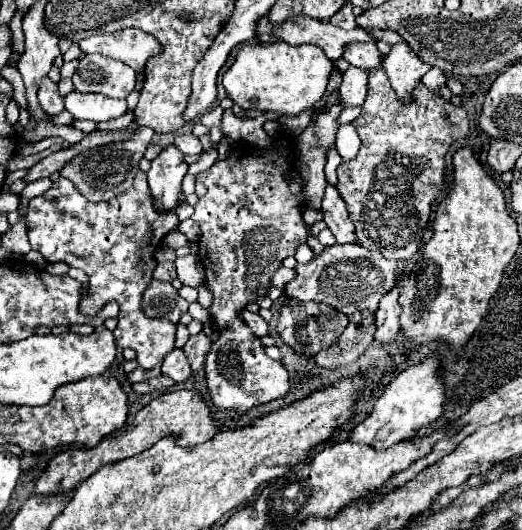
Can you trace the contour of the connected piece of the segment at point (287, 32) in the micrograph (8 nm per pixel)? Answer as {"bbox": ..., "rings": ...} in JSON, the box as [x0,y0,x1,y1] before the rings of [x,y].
{"bbox":[256,16,378,62],"rings":[[[268,16],[260,18],[258,22],[258,32],[256,36],[260,40],[268,40],[268,42],[276,42],[276,40],[284,40],[288,44],[314,44],[318,48],[322,48],[322,52],[334,62],[338,58],[342,58],[342,52],[346,48],[346,44],[352,42],[372,42],[376,44],[378,40],[374,40],[364,28],[354,28],[354,30],[342,30],[338,26],[332,26],[330,22],[320,22],[320,20],[310,20],[308,16],[298,16],[292,20],[286,20],[280,26],[270,26]]]}

